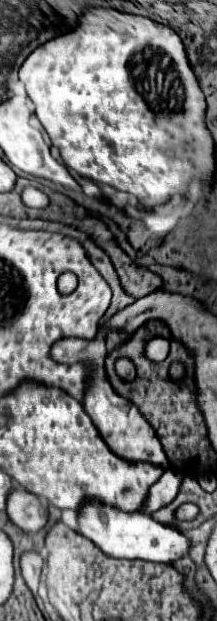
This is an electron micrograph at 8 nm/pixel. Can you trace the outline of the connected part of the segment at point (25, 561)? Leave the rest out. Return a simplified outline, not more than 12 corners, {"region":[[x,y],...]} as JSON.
{"region":[[37,552],[21,556],[21,574],[37,594],[43,556]]}

